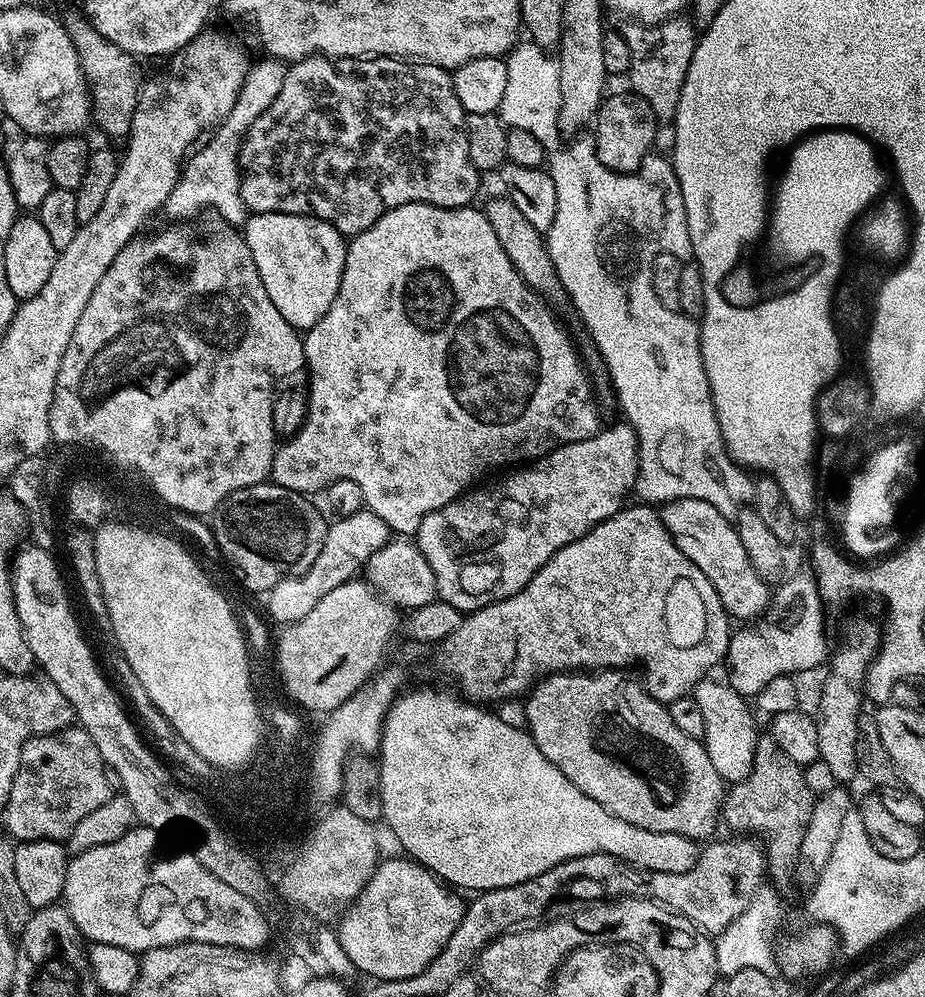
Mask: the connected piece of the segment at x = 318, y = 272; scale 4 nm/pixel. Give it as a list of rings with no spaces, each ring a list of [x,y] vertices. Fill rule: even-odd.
[[[257,212],[249,215],[243,221],[242,235],[250,246],[250,254],[254,254],[254,266],[258,266],[258,274],[262,278],[262,286],[266,286],[266,294],[270,294],[270,302],[278,306],[278,314],[282,314],[282,318],[286,318],[286,322],[290,322],[294,329],[313,328],[322,314],[330,310],[334,294],[338,294],[348,253],[346,237],[316,216],[295,216],[281,212]]]

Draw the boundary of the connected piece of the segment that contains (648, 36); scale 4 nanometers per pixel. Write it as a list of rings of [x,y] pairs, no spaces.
[[[684,14],[672,16],[661,24],[642,24],[631,18],[625,19],[623,23],[624,25],[619,25],[618,30],[626,38],[626,46],[630,46],[627,83],[632,83],[631,91],[644,100],[646,106],[650,106],[657,121],[671,121],[678,110],[686,70],[696,49],[698,30],[692,20]]]

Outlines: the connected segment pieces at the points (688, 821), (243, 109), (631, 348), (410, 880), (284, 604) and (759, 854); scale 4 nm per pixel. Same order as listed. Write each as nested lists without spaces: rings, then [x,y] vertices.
[[[704,748],[698,750],[698,756],[700,758],[685,760],[688,782],[683,799],[679,800],[674,808],[663,809],[650,803],[644,784],[640,783],[640,780],[629,775],[624,768],[597,756],[596,752],[548,752],[544,755],[552,764],[564,764],[562,774],[566,774],[566,778],[570,778],[570,782],[574,782],[574,786],[578,786],[582,794],[594,798],[598,806],[610,810],[610,814],[614,814],[616,818],[638,826],[639,829],[656,833],[674,833],[697,842],[709,839],[714,834],[712,832],[716,822],[719,823],[726,791],[726,783],[717,770],[714,770],[707,751]]]
[[[275,58],[263,59],[257,64],[255,61],[249,67],[248,76],[244,79],[244,85],[240,88],[238,98],[228,115],[220,121],[215,131],[187,157],[180,178],[176,181],[166,205],[166,212],[169,212],[174,219],[184,220],[187,216],[196,216],[203,208],[213,208],[224,219],[221,221],[232,226],[239,225],[245,219],[246,209],[240,193],[242,175],[240,141],[248,133],[248,127],[254,122],[254,118],[258,118],[258,114],[262,114],[262,110],[266,110],[266,106],[274,102],[274,98],[278,96],[278,90],[282,90],[286,71],[281,61]]]
[[[591,139],[576,140],[569,148],[560,148],[553,156],[551,153],[550,171],[558,194],[558,210],[554,214],[554,222],[549,226],[546,233],[548,253],[554,262],[554,270],[558,274],[561,286],[564,287],[567,299],[572,299],[572,304],[576,307],[581,322],[588,327],[588,332],[592,335],[592,340],[596,343],[596,348],[600,351],[605,366],[608,367],[608,376],[612,379],[613,386],[616,387],[616,396],[620,399],[621,410],[624,411],[623,419],[631,424],[633,430],[636,431],[636,443],[640,449],[640,474],[636,478],[635,495],[640,495],[644,499],[641,501],[652,506],[669,500],[694,498],[698,502],[708,502],[710,506],[714,506],[714,510],[718,510],[723,516],[732,518],[751,501],[754,480],[741,465],[737,464],[728,455],[728,450],[724,447],[724,440],[720,436],[716,411],[712,405],[710,382],[706,378],[706,370],[702,362],[699,323],[693,317],[684,315],[675,307],[672,307],[673,309],[667,308],[660,301],[662,296],[659,291],[648,292],[649,276],[644,276],[644,272],[654,272],[654,268],[649,266],[648,256],[632,256],[632,252],[648,252],[648,248],[652,248],[652,244],[648,244],[648,240],[644,240],[644,236],[640,236],[640,212],[644,212],[644,208],[648,208],[648,204],[660,204],[660,212],[664,212],[664,200],[676,200],[676,185],[679,182],[676,172],[672,168],[672,161],[665,157],[663,160],[662,157],[656,155],[650,154],[644,159],[644,163],[640,165],[639,170],[644,173],[644,176],[642,176],[638,172],[635,174],[611,172],[606,166],[602,166],[602,162],[596,153],[595,143]]]
[[[403,859],[379,861],[366,886],[347,905],[348,913],[341,918],[340,928],[335,929],[355,971],[365,972],[373,981],[410,978],[426,970],[464,917],[465,901],[460,901],[451,887],[441,883],[423,864]]]
[[[361,510],[333,519],[328,525],[326,542],[322,542],[322,550],[316,555],[314,562],[308,565],[308,569],[299,576],[291,576],[278,582],[278,586],[267,592],[269,614],[280,626],[306,618],[306,614],[310,614],[310,610],[314,610],[314,606],[318,606],[318,602],[322,602],[322,598],[326,598],[326,594],[334,590],[334,586],[342,586],[347,580],[353,579],[359,573],[356,571],[359,568],[361,571],[373,554],[380,552],[389,540],[390,529],[386,522],[373,512]]]
[[[752,838],[732,839],[736,840],[705,843],[699,849],[696,865],[682,874],[654,872],[654,900],[662,898],[662,904],[671,912],[682,910],[682,916],[702,932],[719,934],[726,930],[752,903],[766,876],[765,849]]]

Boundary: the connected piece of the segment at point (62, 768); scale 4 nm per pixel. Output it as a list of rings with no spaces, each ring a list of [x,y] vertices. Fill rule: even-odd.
[[[79,726],[61,728],[58,732],[50,732],[42,736],[34,736],[25,742],[20,751],[20,765],[16,771],[14,782],[10,786],[7,804],[3,805],[4,824],[8,827],[7,835],[13,841],[54,840],[67,841],[68,835],[86,818],[86,814],[102,806],[114,788],[107,784],[104,769],[106,765],[98,746],[90,738],[90,734]]]

